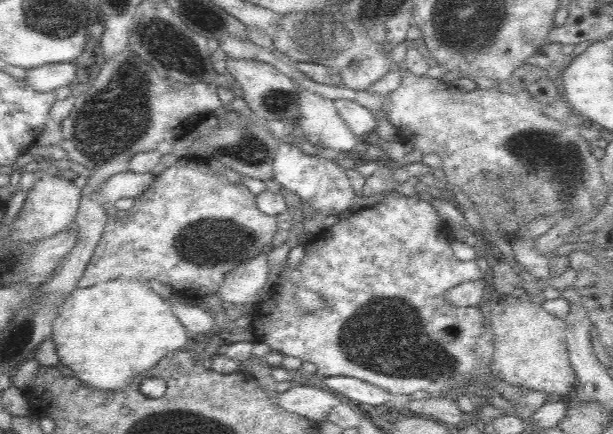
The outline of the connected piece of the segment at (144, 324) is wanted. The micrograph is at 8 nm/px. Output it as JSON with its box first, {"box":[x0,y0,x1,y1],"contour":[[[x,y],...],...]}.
{"box":[50,280,191,390],"contour":[[[110,280],[105,283],[93,286],[93,288],[75,288],[74,292],[65,300],[65,304],[61,306],[59,310],[59,316],[55,318],[53,322],[53,330],[50,339],[54,341],[56,348],[56,353],[59,364],[62,369],[64,369],[69,374],[73,374],[75,378],[79,378],[81,382],[85,382],[88,386],[93,386],[93,388],[99,388],[99,390],[123,390],[131,384],[133,378],[145,374],[147,370],[151,370],[161,358],[167,356],[167,352],[176,351],[179,349],[191,346],[191,342],[187,339],[185,335],[186,328],[181,324],[181,321],[176,317],[176,314],[171,310],[170,306],[167,306],[167,299],[161,298],[159,294],[155,294],[147,284],[139,284],[139,282],[133,282],[133,280]]]}

